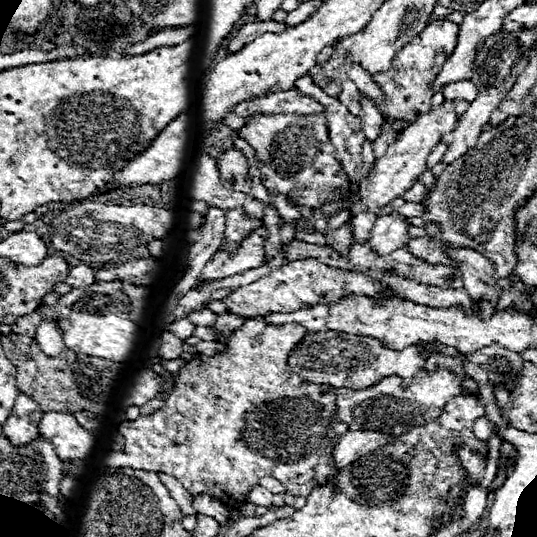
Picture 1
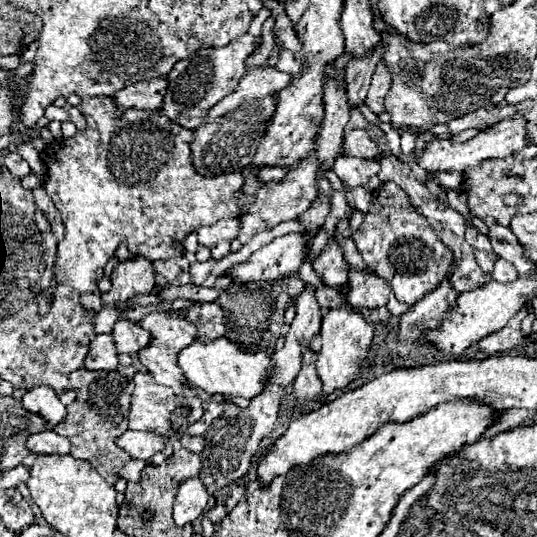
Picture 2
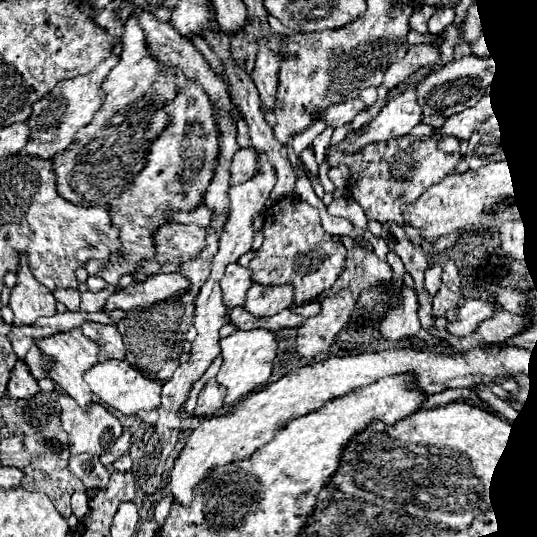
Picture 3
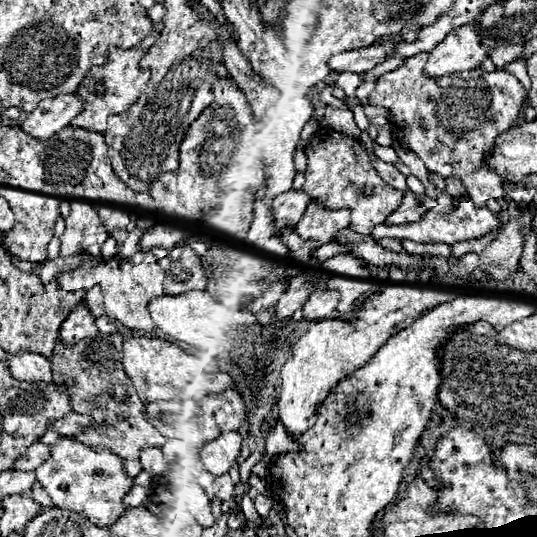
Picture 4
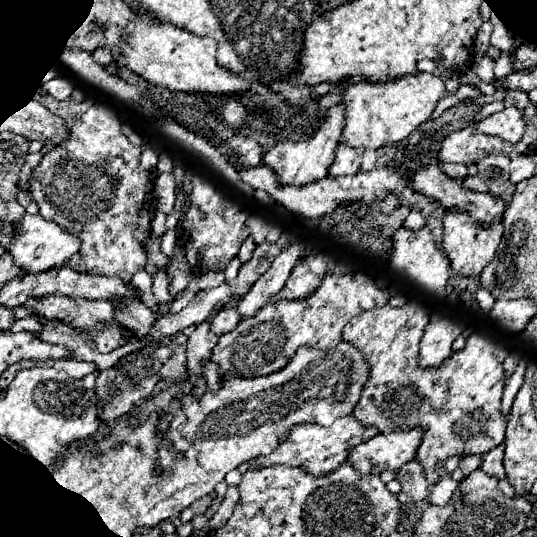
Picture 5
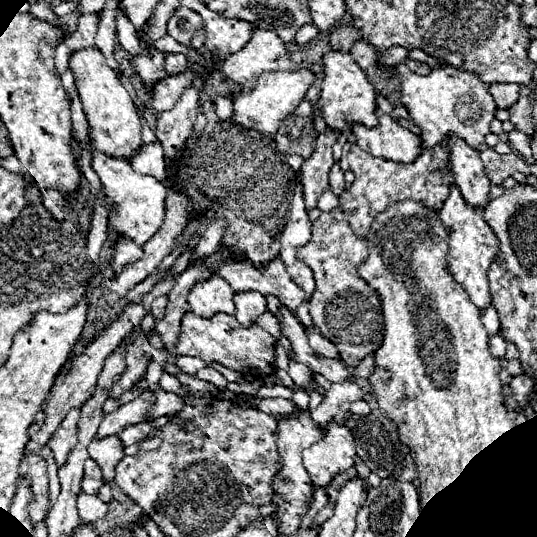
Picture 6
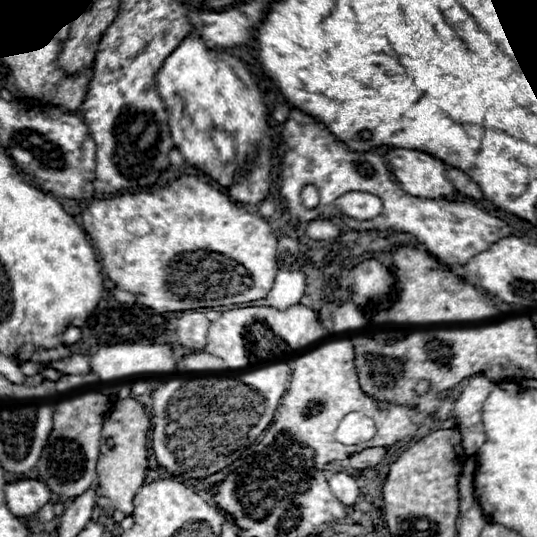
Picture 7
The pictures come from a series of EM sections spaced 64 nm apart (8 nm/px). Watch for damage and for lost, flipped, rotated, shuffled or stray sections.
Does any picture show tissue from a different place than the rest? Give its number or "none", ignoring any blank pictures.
7

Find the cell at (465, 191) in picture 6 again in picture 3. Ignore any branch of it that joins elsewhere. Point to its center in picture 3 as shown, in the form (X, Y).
(12, 140)

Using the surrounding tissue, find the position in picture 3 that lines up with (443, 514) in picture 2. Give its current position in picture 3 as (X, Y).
(370, 497)

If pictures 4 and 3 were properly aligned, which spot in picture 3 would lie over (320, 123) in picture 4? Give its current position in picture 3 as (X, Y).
(282, 188)

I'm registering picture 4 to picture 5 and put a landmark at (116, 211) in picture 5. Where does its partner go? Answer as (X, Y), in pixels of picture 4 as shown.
(423, 116)

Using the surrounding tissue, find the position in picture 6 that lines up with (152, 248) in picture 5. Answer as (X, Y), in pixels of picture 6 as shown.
(248, 405)

